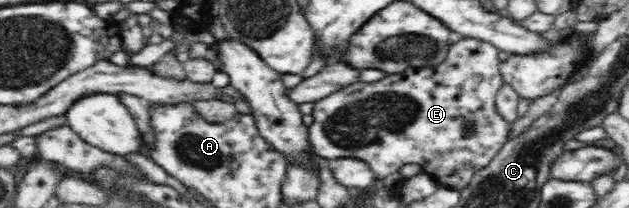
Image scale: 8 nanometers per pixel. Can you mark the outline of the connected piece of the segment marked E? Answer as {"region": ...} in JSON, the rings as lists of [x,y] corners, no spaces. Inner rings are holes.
{"region":[[[473,37],[464,38],[458,42],[449,46],[447,57],[441,65],[437,67],[408,67],[402,73],[388,74],[373,83],[367,83],[361,79],[357,83],[351,83],[347,87],[339,89],[339,91],[333,91],[331,95],[323,97],[315,101],[314,108],[312,110],[312,116],[314,118],[312,124],[308,127],[309,145],[311,145],[314,153],[324,157],[325,159],[339,159],[339,158],[355,158],[364,161],[373,170],[377,181],[380,181],[383,177],[400,171],[400,167],[407,165],[407,163],[415,163],[422,167],[425,173],[428,173],[435,178],[435,182],[439,186],[451,187],[451,189],[460,190],[461,187],[466,187],[471,181],[475,171],[483,169],[493,159],[494,155],[509,141],[509,131],[511,131],[511,122],[507,122],[495,107],[495,99],[497,97],[497,91],[501,89],[501,86],[505,85],[504,79],[500,72],[500,63],[502,62],[497,57],[500,50],[480,39]]]}

